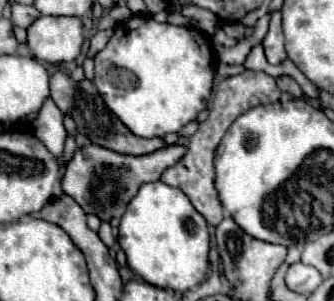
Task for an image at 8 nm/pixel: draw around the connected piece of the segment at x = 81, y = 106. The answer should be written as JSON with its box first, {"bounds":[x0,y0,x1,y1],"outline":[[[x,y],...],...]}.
{"bounds":[50,72,164,156],"outline":[[[56,72],[52,78],[50,78],[50,86],[52,86],[52,98],[56,102],[56,106],[62,110],[62,114],[70,114],[76,122],[76,128],[80,134],[88,136],[88,140],[92,144],[98,144],[102,148],[108,148],[108,150],[114,150],[114,152],[120,152],[120,154],[134,154],[134,156],[140,156],[140,154],[152,154],[154,150],[160,150],[164,146],[164,140],[162,138],[138,138],[134,136],[104,104],[102,96],[98,94],[94,82],[90,80],[72,80],[68,74],[64,72]]]}

